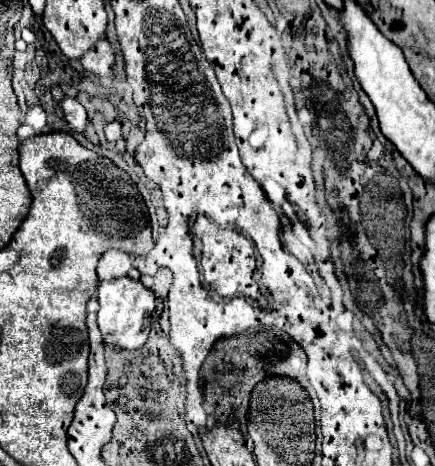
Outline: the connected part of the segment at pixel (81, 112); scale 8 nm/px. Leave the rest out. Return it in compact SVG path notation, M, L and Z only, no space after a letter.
M64 98L64 100L60 102L60 106L62 106L62 110L64 110L64 118L66 118L66 122L70 124L70 128L72 128L74 132L84 134L84 130L86 130L86 126L88 126L88 116L86 116L84 106L82 106L76 98Z

